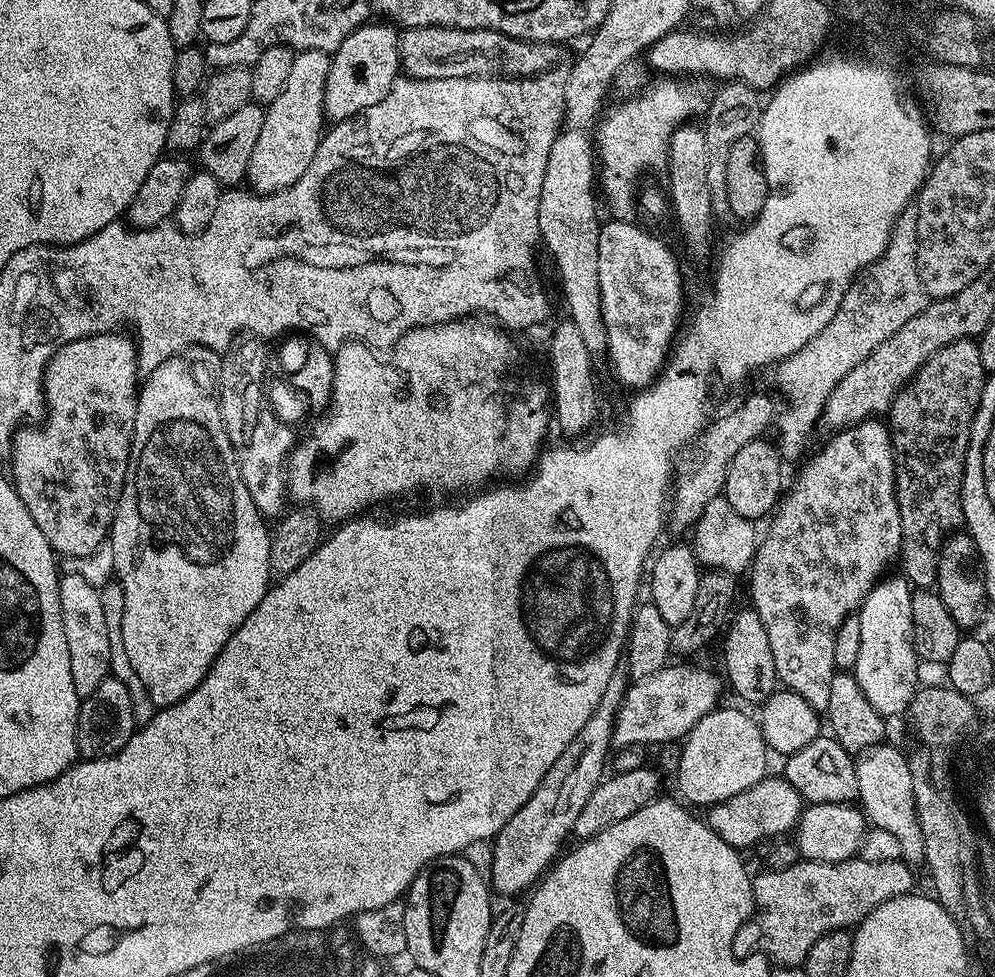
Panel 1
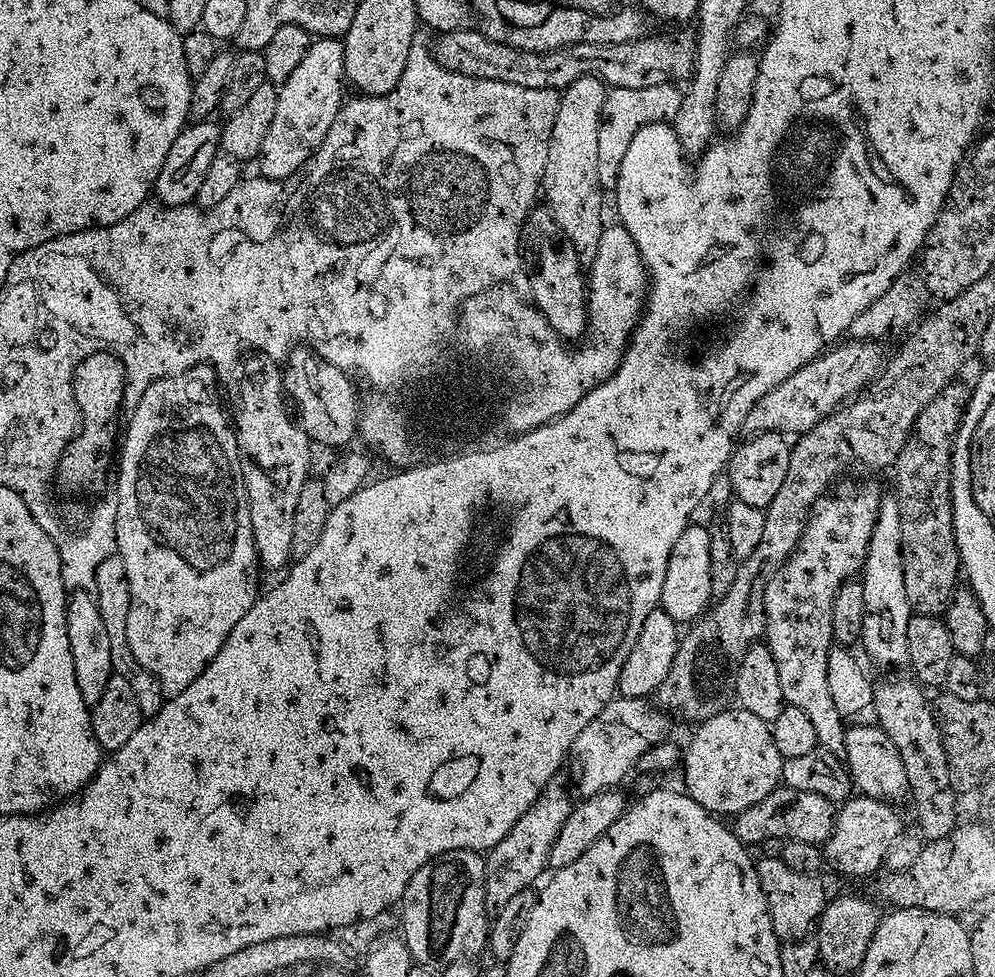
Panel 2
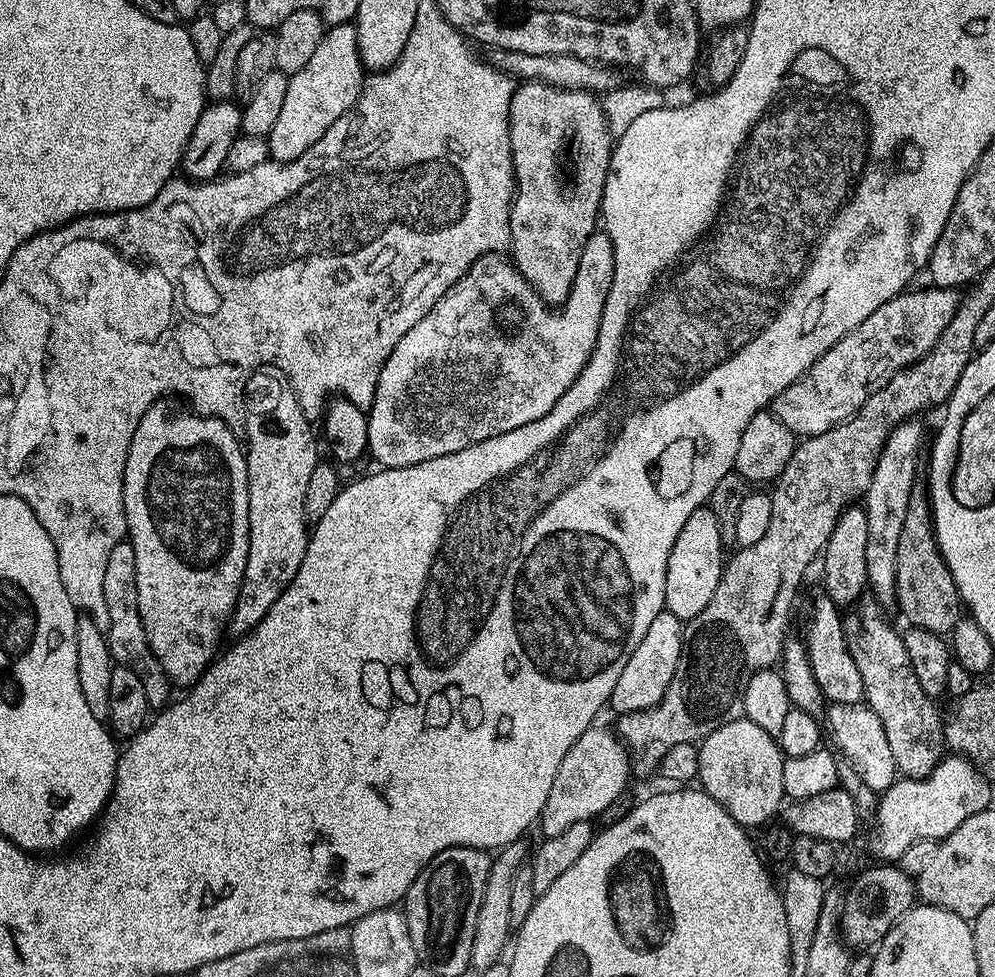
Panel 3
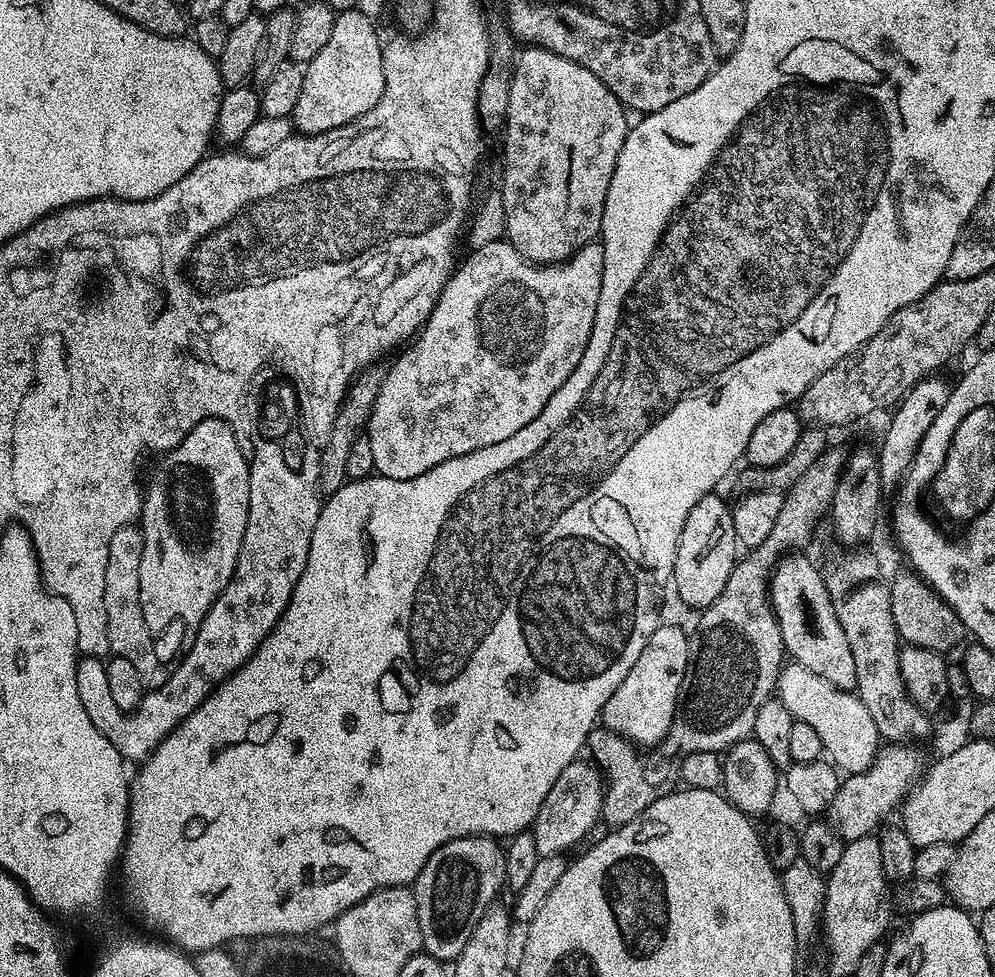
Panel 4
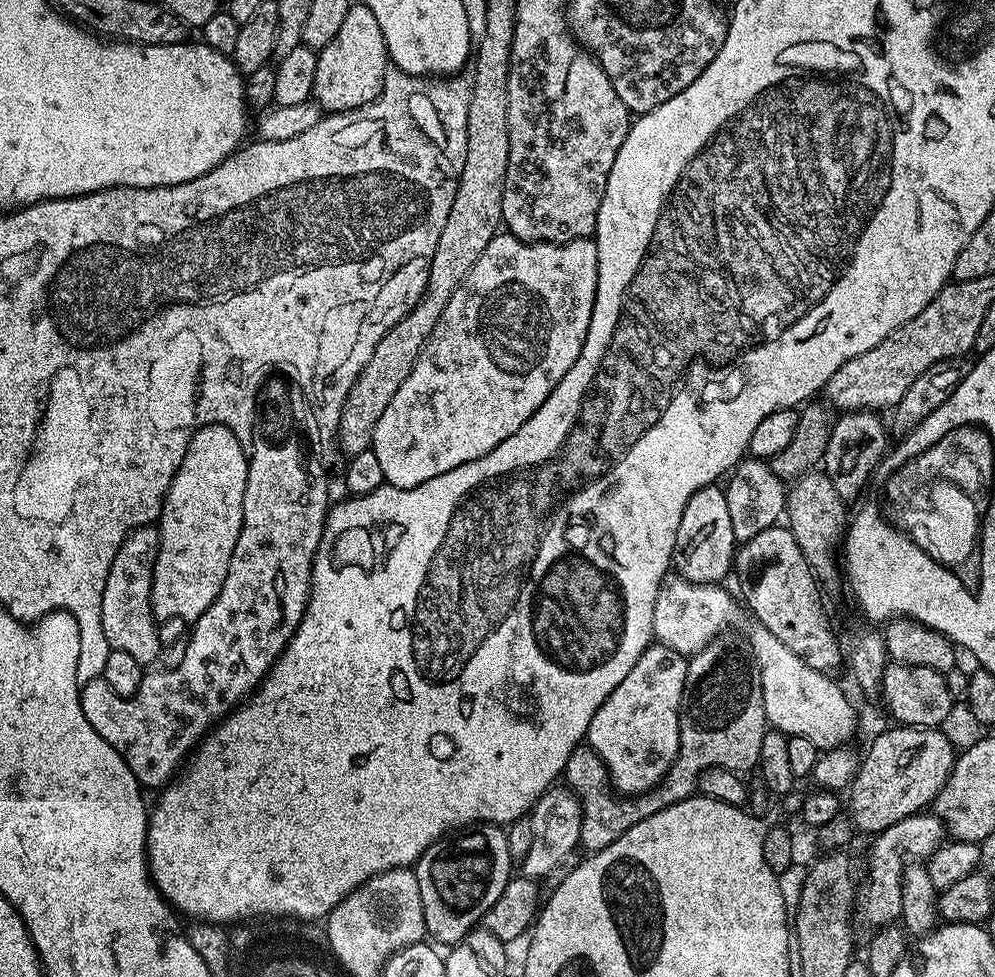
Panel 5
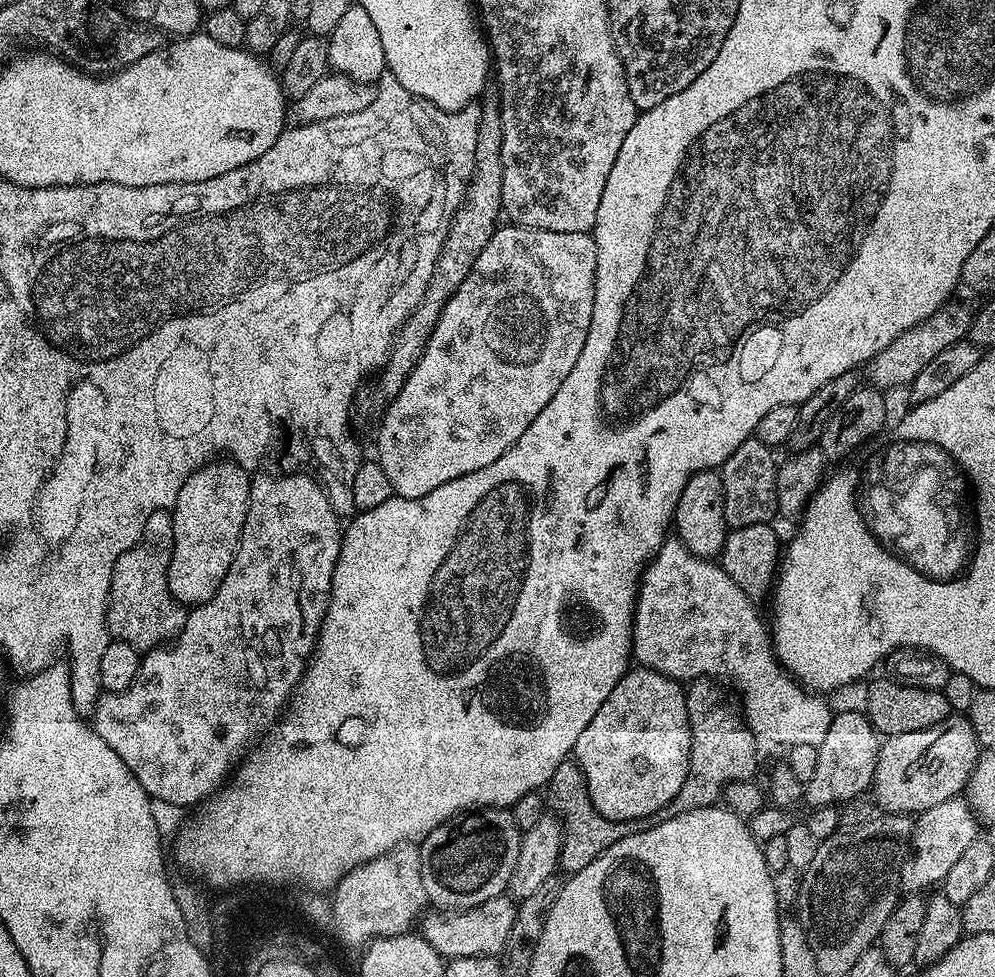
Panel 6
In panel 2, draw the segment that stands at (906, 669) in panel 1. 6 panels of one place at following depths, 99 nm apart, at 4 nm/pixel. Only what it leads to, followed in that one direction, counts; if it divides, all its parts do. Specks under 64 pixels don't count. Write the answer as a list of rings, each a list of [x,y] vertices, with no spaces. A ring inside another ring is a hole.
[[[888,494],[880,501],[878,518],[874,522],[874,534],[870,534],[870,546],[866,550],[864,567],[862,569],[862,583],[864,586],[864,625],[860,640],[864,644],[864,652],[876,664],[888,668],[884,670],[896,670],[908,663],[908,651],[906,650],[906,626],[914,615],[910,602],[906,598],[906,581],[902,578],[902,518],[900,507],[895,495]]]

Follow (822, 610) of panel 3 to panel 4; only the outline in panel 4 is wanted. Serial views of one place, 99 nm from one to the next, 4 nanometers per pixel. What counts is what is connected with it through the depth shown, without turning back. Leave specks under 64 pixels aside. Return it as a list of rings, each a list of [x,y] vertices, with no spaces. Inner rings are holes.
[[[785,554],[772,570],[770,581],[772,612],[782,630],[784,651],[795,663],[814,670],[818,678],[826,678],[830,686],[847,692],[855,689],[858,670],[854,666],[854,654],[850,654],[850,642],[838,622],[834,602],[826,590],[823,571],[804,554]]]

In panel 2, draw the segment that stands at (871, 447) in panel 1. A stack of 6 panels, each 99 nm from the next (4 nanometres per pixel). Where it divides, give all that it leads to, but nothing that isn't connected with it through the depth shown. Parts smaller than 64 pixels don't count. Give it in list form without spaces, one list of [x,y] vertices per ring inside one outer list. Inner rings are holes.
[[[872,480],[852,484],[849,488],[839,488],[821,496],[812,505],[795,550],[764,587],[764,636],[778,666],[778,682],[782,685],[785,705],[806,714],[806,719],[814,726],[819,747],[843,758],[846,754],[846,725],[830,698],[830,685],[826,682],[826,658],[829,649],[834,646],[830,614],[834,610],[834,594],[838,594],[842,585],[853,579],[864,567],[870,534],[874,534],[874,522],[878,518],[882,491]]]

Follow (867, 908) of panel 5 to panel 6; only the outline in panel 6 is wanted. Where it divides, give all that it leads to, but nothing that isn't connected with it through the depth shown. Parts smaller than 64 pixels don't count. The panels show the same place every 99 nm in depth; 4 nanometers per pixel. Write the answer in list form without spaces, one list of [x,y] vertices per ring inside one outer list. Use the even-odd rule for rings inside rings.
[[[964,798],[938,802],[938,806],[930,806],[930,810],[915,817],[914,824],[916,829],[910,841],[912,857],[908,861],[905,859],[900,865],[900,886],[908,894],[923,893],[923,888],[943,882],[946,874],[950,874],[954,862],[962,858],[966,846],[978,839],[976,813]]]

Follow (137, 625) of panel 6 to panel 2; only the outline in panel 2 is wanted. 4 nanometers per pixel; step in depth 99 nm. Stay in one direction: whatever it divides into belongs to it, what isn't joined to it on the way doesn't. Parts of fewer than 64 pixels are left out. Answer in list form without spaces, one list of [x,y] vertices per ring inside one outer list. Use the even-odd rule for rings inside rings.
[[[114,554],[106,558],[102,566],[98,566],[94,595],[98,610],[102,614],[102,636],[108,639],[106,651],[111,671],[126,678],[126,682],[130,682],[141,717],[151,718],[154,714],[158,714],[158,710],[162,710],[166,697],[160,688],[158,678],[154,678],[150,670],[140,665],[138,658],[134,658],[134,653],[130,650],[130,642],[126,642],[126,618],[130,615],[130,582],[126,578],[126,562],[120,555]]]

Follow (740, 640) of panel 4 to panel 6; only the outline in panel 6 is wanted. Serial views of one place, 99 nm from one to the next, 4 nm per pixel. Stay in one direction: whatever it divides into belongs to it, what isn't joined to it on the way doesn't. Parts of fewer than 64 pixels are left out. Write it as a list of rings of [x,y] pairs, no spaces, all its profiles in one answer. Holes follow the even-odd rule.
[[[708,678],[691,681],[684,697],[692,735],[690,766],[682,790],[664,807],[664,816],[686,814],[695,808],[713,807],[723,797],[725,788],[739,780],[751,780],[756,772],[758,741],[739,711],[732,709],[719,683]],[[572,758],[563,760],[558,766],[558,770],[554,770],[554,774],[546,786],[546,804],[559,820],[562,829],[558,868],[564,874],[586,870],[586,866],[590,866],[590,862],[594,862],[594,858],[598,858],[603,852],[610,850],[610,846],[614,846],[614,842],[635,832],[646,830],[650,826],[658,826],[658,822],[662,819],[661,813],[658,812],[641,820],[626,822],[614,822],[602,818],[602,814],[598,814],[598,810],[594,810],[594,806],[590,802],[586,778],[580,767],[576,765],[575,759]]]

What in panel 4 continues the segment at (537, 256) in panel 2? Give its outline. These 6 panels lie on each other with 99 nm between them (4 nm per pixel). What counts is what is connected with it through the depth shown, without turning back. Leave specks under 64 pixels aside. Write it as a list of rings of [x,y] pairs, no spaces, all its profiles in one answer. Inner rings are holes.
[[[524,46],[519,49],[510,82],[510,106],[504,117],[504,181],[500,184],[498,195],[504,203],[504,230],[508,243],[513,244],[518,254],[532,264],[562,264],[569,260],[582,246],[593,243],[599,237],[602,226],[602,214],[606,206],[606,190],[610,190],[610,178],[614,178],[614,166],[618,154],[628,137],[629,126],[625,116],[626,109],[620,100],[586,66],[570,58],[562,58],[550,50],[539,46]]]

